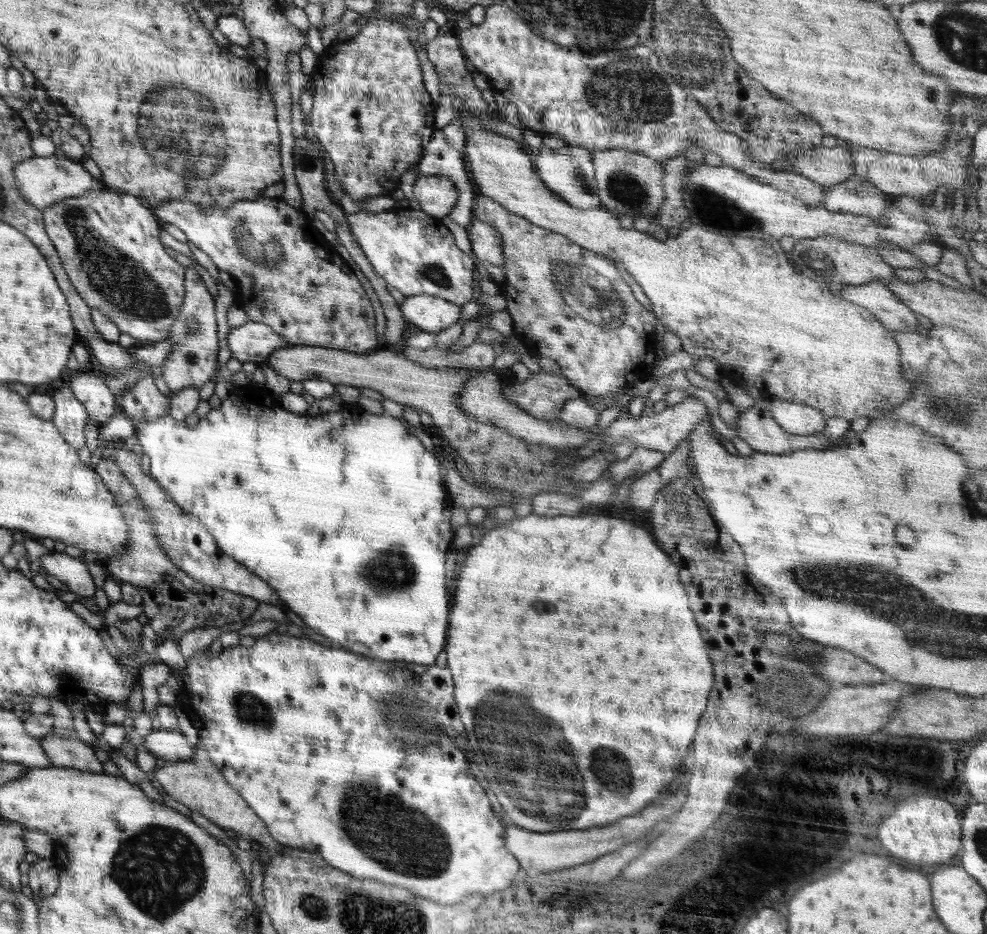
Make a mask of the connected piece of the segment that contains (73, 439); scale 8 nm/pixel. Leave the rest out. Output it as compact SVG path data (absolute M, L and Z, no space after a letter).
M62 388L54 396L51 396L56 401L56 410L51 421L55 423L67 442L76 450L80 450L85 446L84 427L86 420L92 418L87 407L79 399L74 398L74 395L72 389Z

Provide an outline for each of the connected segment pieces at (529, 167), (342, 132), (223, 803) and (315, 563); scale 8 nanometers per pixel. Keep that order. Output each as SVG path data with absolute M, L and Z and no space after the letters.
M466 111L454 119L461 120L465 130L466 142L462 149L478 195L493 198L537 228L562 234L570 242L602 254L616 266L620 264L638 282L665 330L680 338L682 351L697 359L716 360L722 369L734 372L747 386L758 388L764 399L779 398L818 409L826 419L844 417L855 425L869 421L882 408L900 404L910 396L912 384L904 378L893 331L882 326L869 310L844 301L841 296L833 296L830 286L800 273L775 239L728 237L693 225L676 238L664 241L634 228L626 230L620 226L619 216L604 206L588 210L570 206L541 181L534 170L532 155L521 144L507 135L485 129L478 115Z
M372 19L355 37L325 47L310 74L312 130L334 163L335 176L343 185L343 192L352 200L363 201L394 193L401 186L401 176L419 162L430 139L439 134L435 126L437 106L424 88L420 60L403 28L392 20Z
M203 746L194 747L192 759L166 761L163 768L154 768L153 772L155 785L190 810L196 810L222 829L234 830L241 837L255 840L272 854L282 851L282 845L270 836L265 822L249 807L237 790L228 786Z
M231 394L227 399L223 400L221 404L215 408L211 408L206 416L200 418L198 424L194 426L187 426L184 421L175 421L170 415L164 418L157 418L156 420L141 420L141 424L137 424L135 436L138 442L143 446L143 451L148 458L150 458L150 474L157 480L157 483L166 491L166 494L184 511L194 517L194 520L204 525L204 528L214 537L215 544L220 547L230 558L245 566L250 572L260 577L270 588L280 596L282 602L287 606L287 612L290 613L294 619L309 627L313 627L318 634L340 642L342 649L352 650L358 654L366 654L370 658L378 658L378 660L408 660L408 662L416 662L416 664L435 664L436 657L446 644L446 632L448 632L448 600L446 600L446 578L444 578L444 564L446 557L450 552L452 540L452 529L450 525L451 511L454 506L449 497L449 492L445 486L445 481L442 479L442 472L440 471L440 463L438 459L430 453L422 441L415 435L408 433L404 424L398 418L394 418L388 413L375 414L360 414L359 417L353 417L352 424L342 425L340 415L318 414L316 417L307 416L306 414L293 413L275 403L272 407L262 406L253 399L251 395L247 398L238 397Z

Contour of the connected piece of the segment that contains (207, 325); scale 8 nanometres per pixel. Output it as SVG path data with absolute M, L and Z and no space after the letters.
M185 268L185 294L184 301L182 301L182 307L179 315L176 317L174 324L169 328L169 336L166 339L173 342L173 351L170 356L166 357L164 365L160 367L164 382L168 384L168 388L172 390L173 394L186 388L186 386L195 386L200 388L203 384L206 384L210 379L214 379L220 375L220 367L218 367L218 351L219 340L217 333L217 320L215 317L215 298L212 297L206 289L206 284L202 280L200 273L192 268Z

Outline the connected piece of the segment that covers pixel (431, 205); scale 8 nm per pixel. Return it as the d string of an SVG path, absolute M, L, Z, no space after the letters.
M446 175L419 176L410 190L410 197L420 205L420 213L439 220L448 215L457 203L458 191L451 178Z

